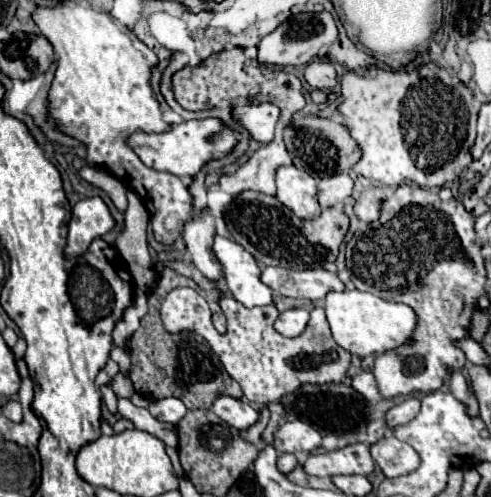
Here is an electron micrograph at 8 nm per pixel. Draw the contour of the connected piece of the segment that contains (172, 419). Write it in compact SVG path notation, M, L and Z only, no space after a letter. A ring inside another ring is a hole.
M165 397L165 399L159 399L159 401L151 401L149 411L155 419L177 425L183 419L183 415L187 413L187 407L177 397Z

